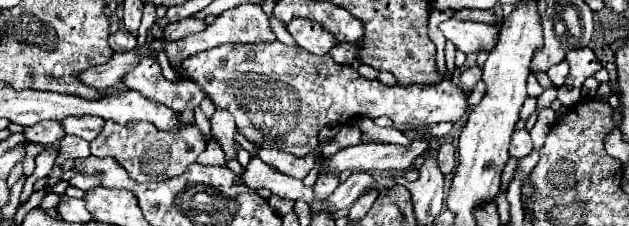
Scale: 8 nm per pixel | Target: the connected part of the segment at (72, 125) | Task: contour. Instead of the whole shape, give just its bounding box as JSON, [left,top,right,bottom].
[60,116,104,142]

